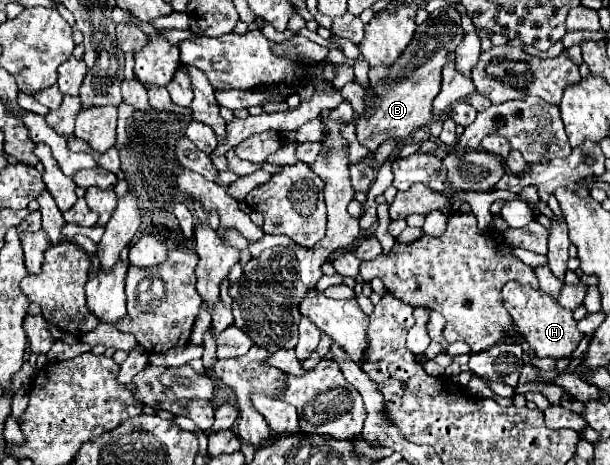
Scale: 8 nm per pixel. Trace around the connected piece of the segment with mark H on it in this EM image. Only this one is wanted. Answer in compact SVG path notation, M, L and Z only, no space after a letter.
M507 282L503 286L503 304L513 318L517 334L521 334L527 340L527 344L539 358L551 356L559 360L563 356L571 356L583 340L583 334L577 330L577 322L573 320L573 312L559 306L559 302L553 296L545 294L539 288L523 286L519 282Z

